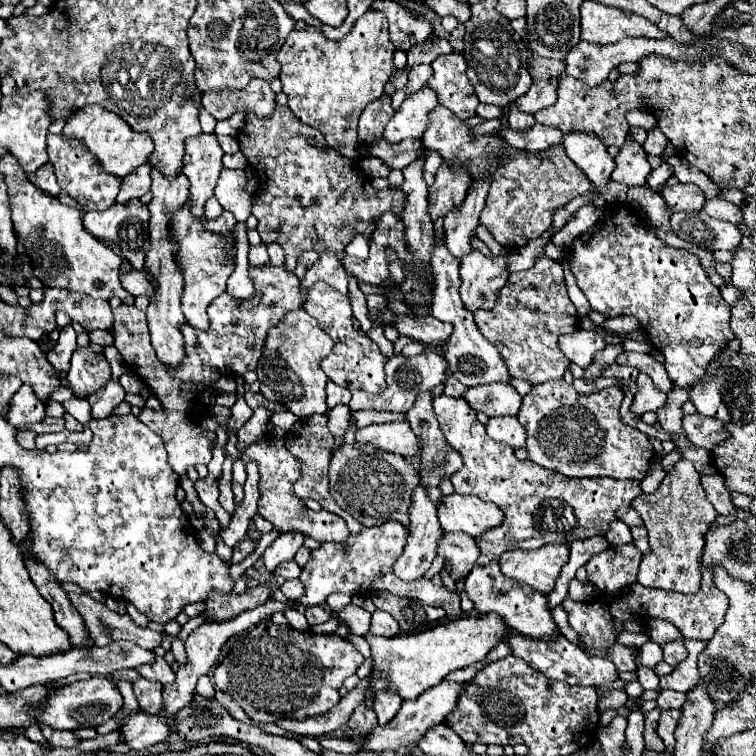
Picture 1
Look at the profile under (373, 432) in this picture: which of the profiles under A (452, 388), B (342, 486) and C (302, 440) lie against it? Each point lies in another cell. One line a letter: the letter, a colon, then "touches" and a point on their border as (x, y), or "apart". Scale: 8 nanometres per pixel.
A: apart
B: touches (395, 454)
C: apart

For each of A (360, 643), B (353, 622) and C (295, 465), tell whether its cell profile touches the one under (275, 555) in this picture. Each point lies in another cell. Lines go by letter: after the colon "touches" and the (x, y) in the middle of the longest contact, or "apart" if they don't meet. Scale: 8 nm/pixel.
A: apart
B: apart
C: touches (295, 531)

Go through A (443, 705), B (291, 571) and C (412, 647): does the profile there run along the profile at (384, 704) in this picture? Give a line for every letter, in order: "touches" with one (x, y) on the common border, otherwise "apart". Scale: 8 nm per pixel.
A: touches (393, 717)
B: apart
C: touches (386, 690)

